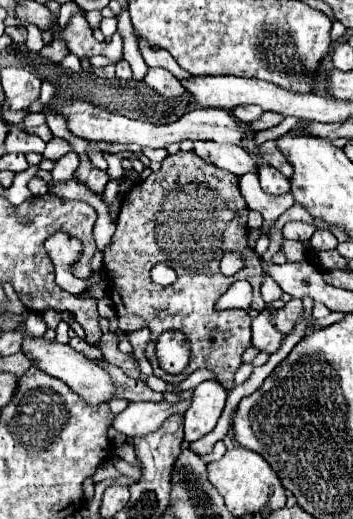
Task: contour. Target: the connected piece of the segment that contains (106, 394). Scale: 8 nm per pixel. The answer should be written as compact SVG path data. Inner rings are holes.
M25 334L23 354L37 360L37 364L35 364L37 368L41 368L43 372L63 380L73 392L83 396L89 404L101 404L101 402L109 402L111 398L115 398L115 386L111 384L109 374L101 366L97 366L93 360L85 358L81 352L75 352L69 344L47 342L45 338L29 338Z

